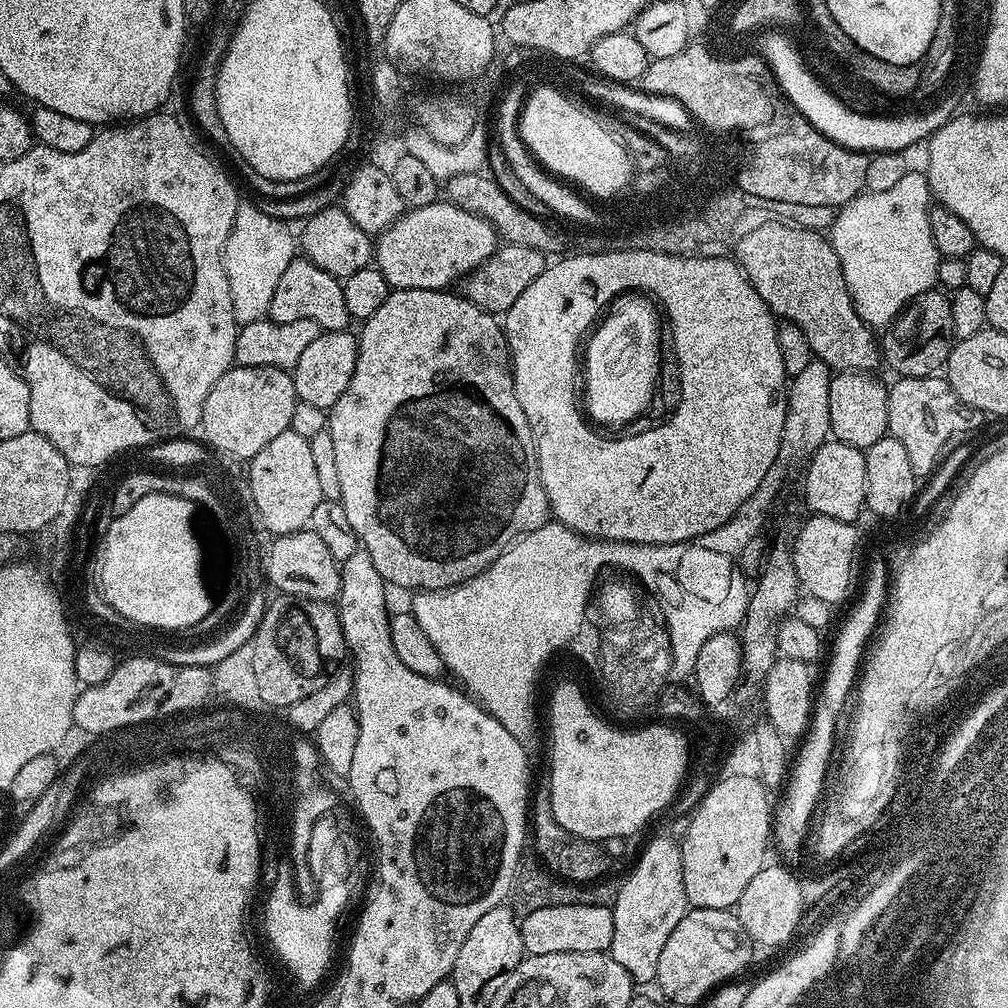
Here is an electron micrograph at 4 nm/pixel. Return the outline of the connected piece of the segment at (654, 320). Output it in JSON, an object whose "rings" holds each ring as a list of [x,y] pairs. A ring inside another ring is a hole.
{"rings":[[[631,288],[615,296],[610,311],[587,337],[586,351],[582,356],[582,408],[587,416],[586,426],[594,426],[594,430],[602,432],[620,430],[624,436],[638,438],[642,438],[642,434],[653,434],[667,427],[686,402],[685,377],[682,375],[684,363],[678,357],[679,351],[675,327],[669,320],[664,296],[661,297],[654,290],[641,288]]]}

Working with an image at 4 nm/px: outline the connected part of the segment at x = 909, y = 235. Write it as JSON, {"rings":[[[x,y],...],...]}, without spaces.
{"rings":[[[910,170],[906,174],[906,178],[901,178],[891,190],[878,190],[877,192],[868,192],[866,198],[856,196],[851,202],[841,207],[833,220],[830,227],[830,239],[834,254],[838,254],[838,262],[842,266],[842,274],[846,278],[846,286],[850,290],[850,298],[854,302],[854,306],[858,310],[858,314],[862,318],[862,322],[873,330],[884,330],[891,325],[892,321],[904,311],[904,308],[918,294],[933,291],[937,287],[936,271],[941,262],[941,254],[934,246],[934,234],[930,234],[930,214],[928,209],[933,203],[934,197],[932,189],[928,186],[927,175],[923,171],[916,172]]]}

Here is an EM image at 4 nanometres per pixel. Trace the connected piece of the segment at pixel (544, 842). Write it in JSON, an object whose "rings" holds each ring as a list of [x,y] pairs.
{"rings":[[[540,782],[540,785],[535,785],[534,795],[530,800],[530,836],[536,839],[535,855],[539,857],[545,864],[545,867],[550,869],[553,873],[560,876],[561,879],[577,882],[580,884],[587,884],[595,882],[601,878],[607,877],[608,872],[608,852],[603,843],[594,840],[583,840],[574,834],[570,834],[570,830],[566,830],[566,826],[558,826],[558,818],[554,818],[552,813],[552,799],[550,798],[550,790],[547,783]]]}

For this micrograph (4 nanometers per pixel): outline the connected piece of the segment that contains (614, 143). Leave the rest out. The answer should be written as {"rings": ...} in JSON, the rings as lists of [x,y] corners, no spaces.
{"rings":[[[534,92],[532,105],[522,109],[519,118],[520,137],[528,151],[549,173],[571,182],[581,184],[589,197],[615,198],[616,189],[628,176],[627,149],[616,140],[603,123],[591,124],[588,116],[579,116],[567,100],[559,100],[554,92]]]}

